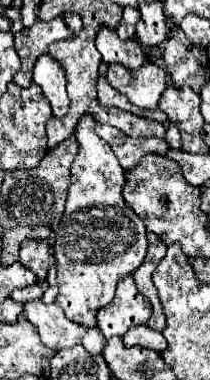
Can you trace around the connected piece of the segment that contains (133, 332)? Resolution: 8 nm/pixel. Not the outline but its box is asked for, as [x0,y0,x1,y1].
[122,325,166,351]

